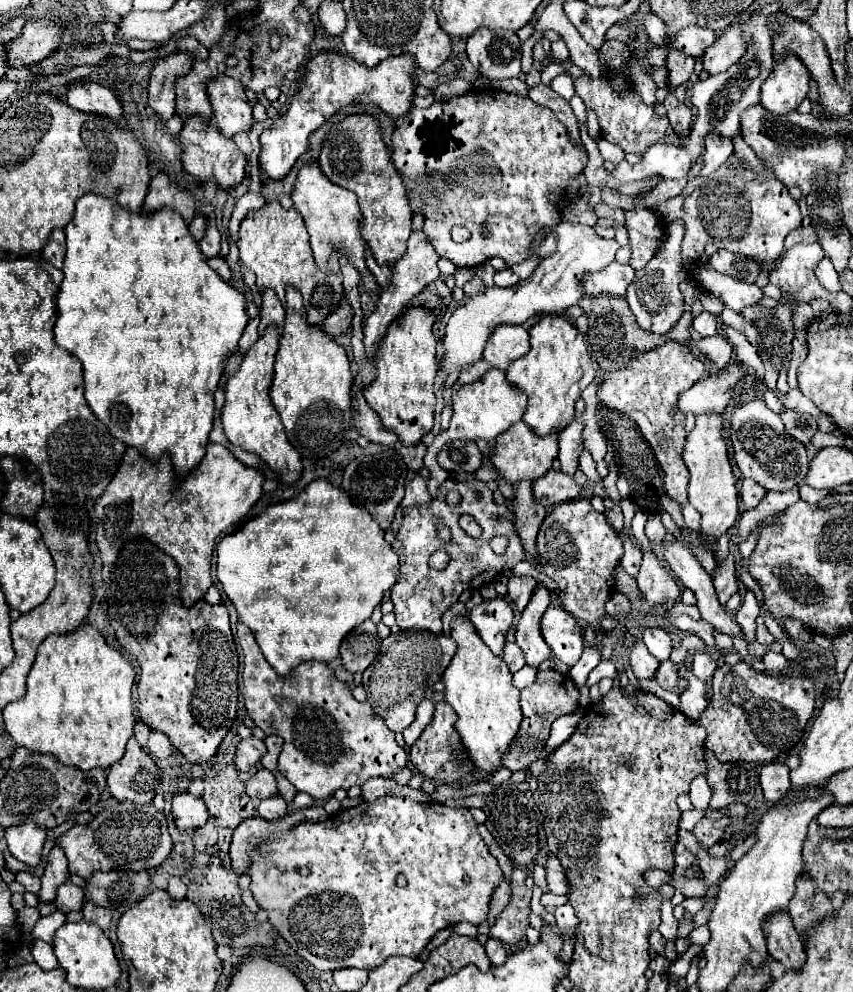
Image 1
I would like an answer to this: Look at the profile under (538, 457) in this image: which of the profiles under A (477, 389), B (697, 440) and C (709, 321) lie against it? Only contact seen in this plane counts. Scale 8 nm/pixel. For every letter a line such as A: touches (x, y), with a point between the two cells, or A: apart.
A: touches (508, 428)
B: apart
C: apart

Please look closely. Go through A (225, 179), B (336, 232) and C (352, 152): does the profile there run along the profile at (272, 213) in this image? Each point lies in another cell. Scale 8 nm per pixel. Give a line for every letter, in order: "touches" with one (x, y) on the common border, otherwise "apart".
A: apart
B: touches (310, 244)
C: apart

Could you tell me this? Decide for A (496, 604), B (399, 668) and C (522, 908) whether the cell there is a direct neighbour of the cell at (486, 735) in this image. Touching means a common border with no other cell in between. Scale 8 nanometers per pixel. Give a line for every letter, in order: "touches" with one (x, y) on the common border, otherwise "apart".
A: touches (480, 637)
B: touches (451, 657)
C: apart

